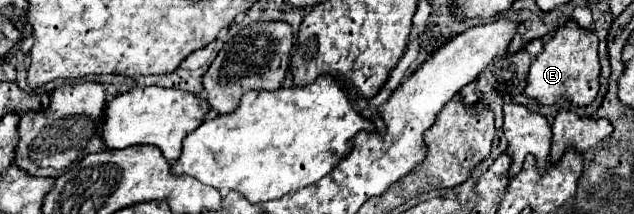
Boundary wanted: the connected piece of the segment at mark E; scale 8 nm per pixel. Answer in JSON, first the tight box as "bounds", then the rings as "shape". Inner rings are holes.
{"bounds":[523,19,599,105],"shape":[[[573,19],[559,27],[551,41],[545,43],[543,53],[533,61],[523,95],[537,101],[539,105],[553,105],[559,99],[567,99],[573,105],[591,105],[599,93],[599,59],[597,59],[597,37],[585,33]]]}

